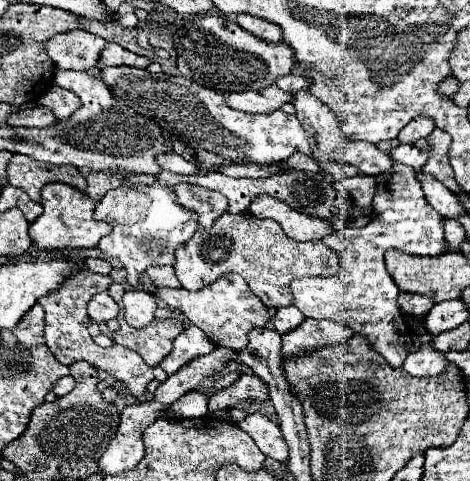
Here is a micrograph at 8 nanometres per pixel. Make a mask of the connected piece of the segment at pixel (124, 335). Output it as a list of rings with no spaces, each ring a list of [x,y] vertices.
[[[122,310],[117,318],[120,323],[120,330],[114,332],[114,342],[122,344],[134,352],[138,352],[148,366],[158,366],[162,358],[166,358],[172,350],[172,343],[175,337],[184,328],[178,320],[166,318],[166,320],[152,320],[146,328],[132,328],[121,318]]]

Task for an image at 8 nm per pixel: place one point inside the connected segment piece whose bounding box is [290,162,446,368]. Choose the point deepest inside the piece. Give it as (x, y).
(362, 295)

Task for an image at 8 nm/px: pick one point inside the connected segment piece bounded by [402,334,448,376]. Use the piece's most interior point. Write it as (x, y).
(426, 362)

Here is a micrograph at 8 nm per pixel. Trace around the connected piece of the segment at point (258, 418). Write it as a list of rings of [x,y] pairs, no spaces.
[[[256,412],[246,416],[242,422],[238,422],[238,426],[254,438],[254,442],[266,456],[272,456],[274,460],[280,462],[288,460],[288,444],[284,442],[278,424],[274,424],[268,416]]]

